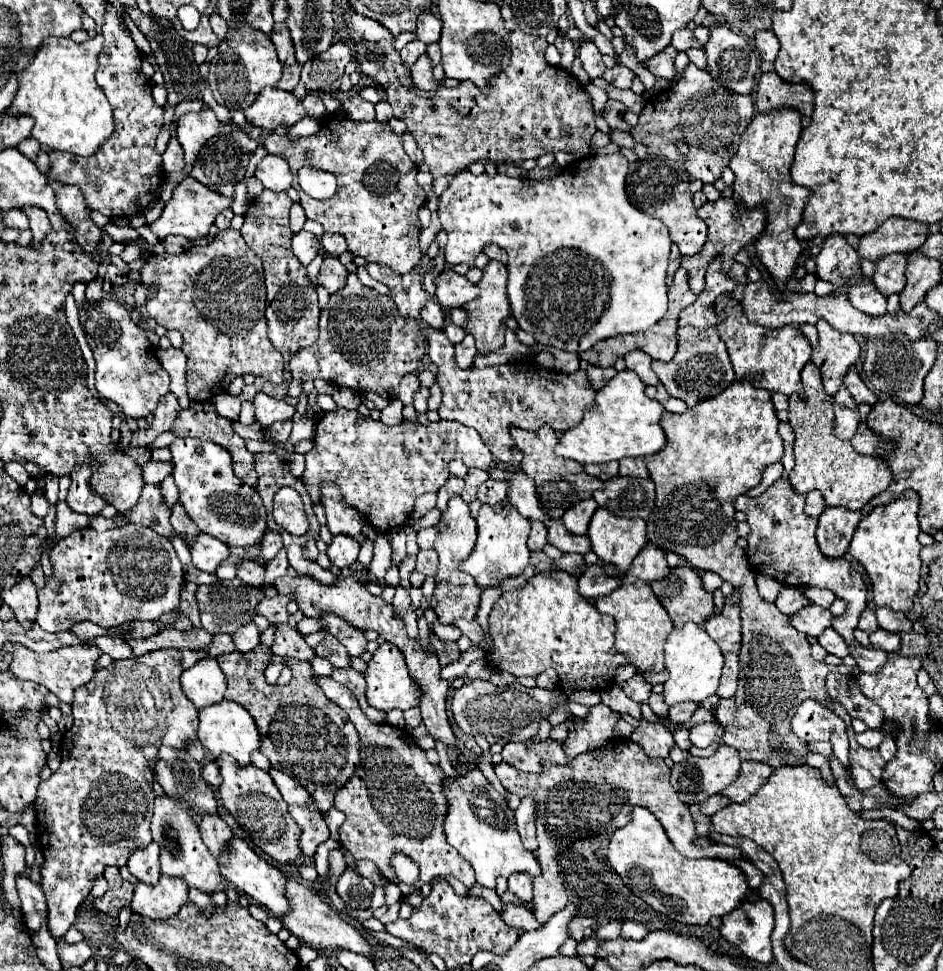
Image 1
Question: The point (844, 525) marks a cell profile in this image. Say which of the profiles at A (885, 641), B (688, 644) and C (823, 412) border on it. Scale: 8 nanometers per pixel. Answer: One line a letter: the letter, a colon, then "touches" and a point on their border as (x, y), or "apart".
A: apart
B: apart
C: touches (836, 506)

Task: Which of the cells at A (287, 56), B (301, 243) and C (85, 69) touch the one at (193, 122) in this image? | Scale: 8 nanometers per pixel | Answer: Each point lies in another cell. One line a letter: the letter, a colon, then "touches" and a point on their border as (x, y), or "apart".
A: apart
B: apart
C: apart

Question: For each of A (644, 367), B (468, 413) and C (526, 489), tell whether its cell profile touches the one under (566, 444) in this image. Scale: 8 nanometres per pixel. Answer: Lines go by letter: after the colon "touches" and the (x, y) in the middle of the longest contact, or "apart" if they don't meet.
A: touches (637, 375)
B: touches (582, 415)
C: apart

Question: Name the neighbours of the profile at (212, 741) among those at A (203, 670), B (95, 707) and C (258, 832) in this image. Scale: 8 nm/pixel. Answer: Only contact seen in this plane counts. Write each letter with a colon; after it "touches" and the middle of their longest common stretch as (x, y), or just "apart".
A: touches (210, 705)
B: touches (197, 726)
C: touches (234, 761)

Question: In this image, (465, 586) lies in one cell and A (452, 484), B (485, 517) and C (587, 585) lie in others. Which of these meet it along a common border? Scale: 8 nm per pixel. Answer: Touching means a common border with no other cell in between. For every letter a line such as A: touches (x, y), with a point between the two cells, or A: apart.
A: touches (448, 502)
B: touches (469, 555)
C: apart

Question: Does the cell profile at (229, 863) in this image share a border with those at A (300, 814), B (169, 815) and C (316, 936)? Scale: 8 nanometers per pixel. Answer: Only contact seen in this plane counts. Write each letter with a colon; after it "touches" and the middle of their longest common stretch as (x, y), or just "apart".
A: apart
B: touches (221, 873)
C: touches (287, 898)

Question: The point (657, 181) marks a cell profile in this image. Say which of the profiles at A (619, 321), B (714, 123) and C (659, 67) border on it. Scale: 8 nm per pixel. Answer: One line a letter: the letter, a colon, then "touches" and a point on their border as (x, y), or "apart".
A: touches (645, 211)
B: touches (680, 165)
C: apart

